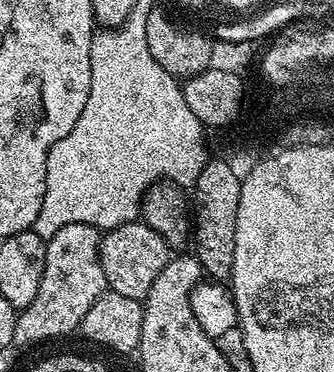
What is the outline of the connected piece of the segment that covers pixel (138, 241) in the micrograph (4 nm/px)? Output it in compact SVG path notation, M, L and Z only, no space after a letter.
M143 222L108 229L101 237L101 265L105 283L108 291L123 294L123 298L144 301L151 290L151 282L159 278L159 270L163 270L170 259L171 250L165 245L165 239Z

